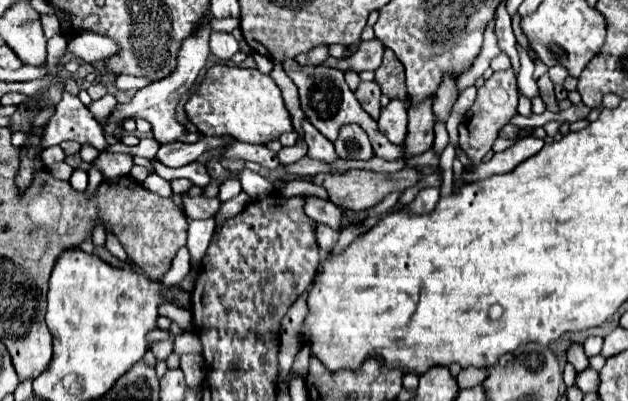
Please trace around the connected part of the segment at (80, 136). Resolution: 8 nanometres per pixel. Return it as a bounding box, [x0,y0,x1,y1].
[43,92,107,152]

